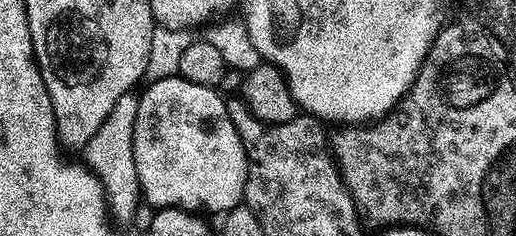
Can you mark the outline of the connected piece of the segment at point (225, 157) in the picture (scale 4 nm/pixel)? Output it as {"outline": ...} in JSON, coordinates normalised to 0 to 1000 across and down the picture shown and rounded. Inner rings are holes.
{"outline":[[[351,326],[302,339],[300,352],[283,369],[285,386],[277,394],[275,419],[266,424],[267,458],[264,462],[264,530],[260,534],[260,576],[256,581],[256,631],[264,665],[264,733],[267,737],[267,784],[271,826],[277,847],[283,843],[293,860],[293,881],[310,877],[353,877],[360,894],[378,903],[401,903],[399,894],[426,894],[440,903],[461,864],[471,856],[477,822],[477,653],[473,614],[457,564],[457,530],[450,530],[450,496],[442,496],[438,458],[438,419],[422,407],[424,390],[411,369],[380,360],[372,343]]]}

